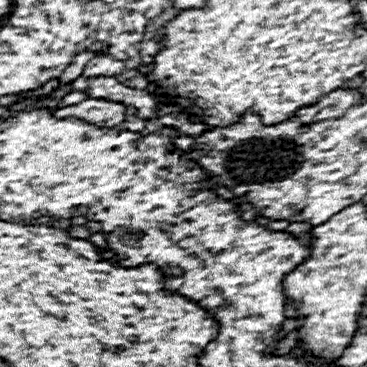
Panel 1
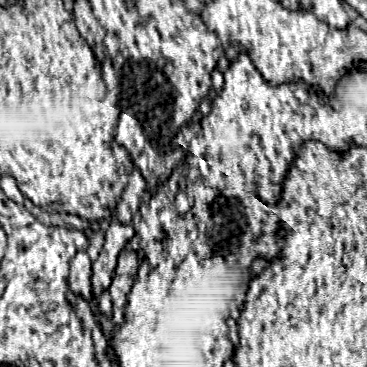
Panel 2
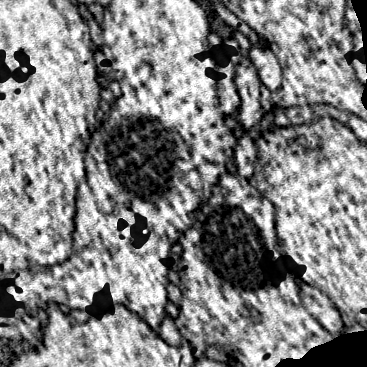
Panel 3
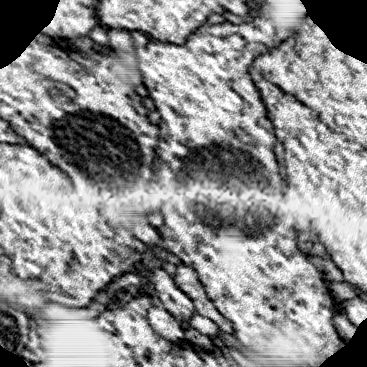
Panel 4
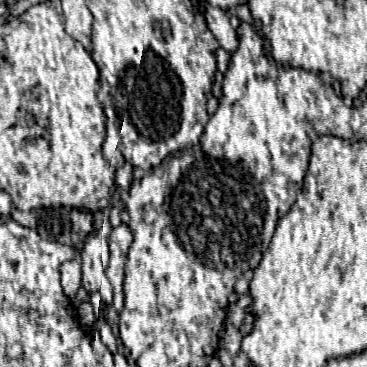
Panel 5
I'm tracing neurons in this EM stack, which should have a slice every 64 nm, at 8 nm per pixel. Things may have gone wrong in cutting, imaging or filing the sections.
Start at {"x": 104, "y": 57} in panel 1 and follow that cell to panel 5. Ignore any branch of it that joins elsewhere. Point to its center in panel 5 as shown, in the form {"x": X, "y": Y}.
{"x": 72, "y": 274}

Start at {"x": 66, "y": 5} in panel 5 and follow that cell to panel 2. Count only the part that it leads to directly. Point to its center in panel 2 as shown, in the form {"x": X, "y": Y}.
{"x": 86, "y": 23}

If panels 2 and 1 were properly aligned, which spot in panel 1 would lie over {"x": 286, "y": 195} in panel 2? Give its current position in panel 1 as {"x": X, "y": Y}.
{"x": 164, "y": 300}

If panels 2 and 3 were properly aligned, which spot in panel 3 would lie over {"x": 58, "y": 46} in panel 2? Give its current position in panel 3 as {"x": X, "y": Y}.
{"x": 337, "y": 274}

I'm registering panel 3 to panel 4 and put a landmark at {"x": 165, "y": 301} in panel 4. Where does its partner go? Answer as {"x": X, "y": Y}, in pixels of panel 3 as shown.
{"x": 256, "y": 89}

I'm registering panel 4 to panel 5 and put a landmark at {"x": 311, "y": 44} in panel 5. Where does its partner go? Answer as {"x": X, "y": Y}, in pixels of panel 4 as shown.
{"x": 182, "y": 2}

